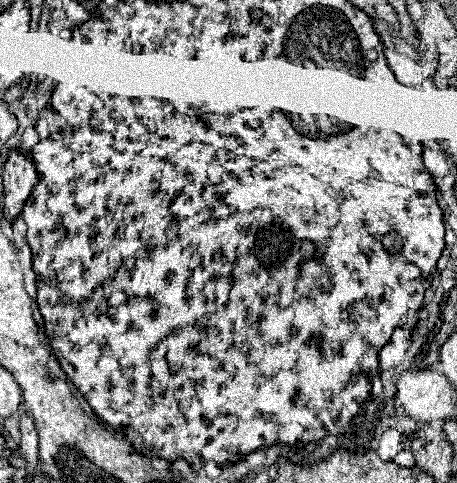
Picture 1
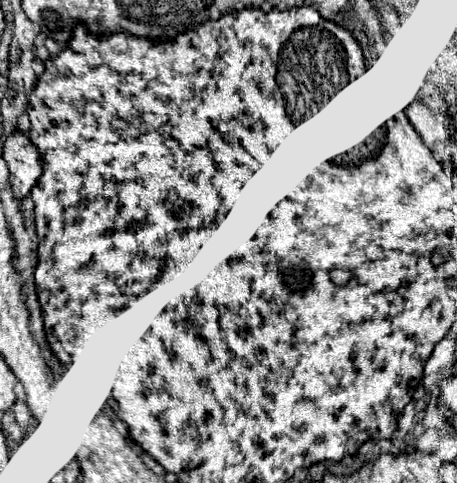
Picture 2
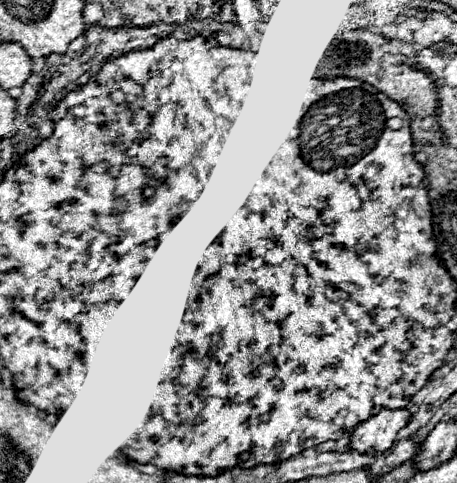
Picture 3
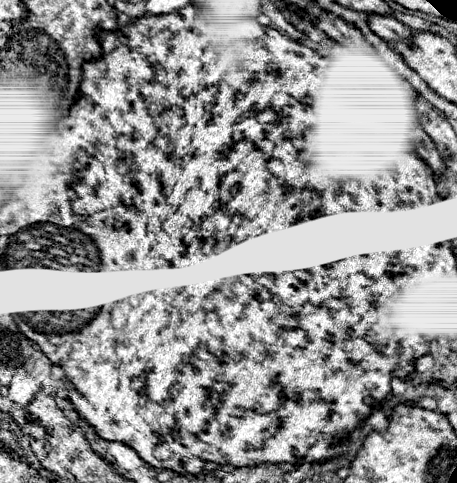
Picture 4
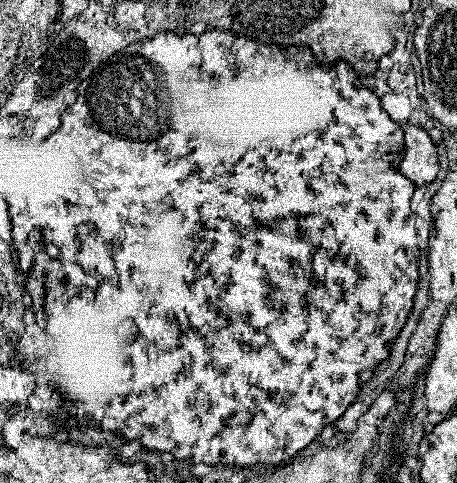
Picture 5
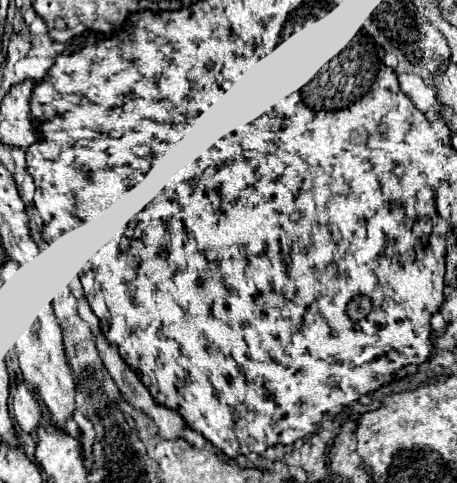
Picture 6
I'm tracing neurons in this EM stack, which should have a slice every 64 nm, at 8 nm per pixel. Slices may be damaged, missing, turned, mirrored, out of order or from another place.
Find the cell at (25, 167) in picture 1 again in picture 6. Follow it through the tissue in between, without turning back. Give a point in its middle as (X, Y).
(14, 128)

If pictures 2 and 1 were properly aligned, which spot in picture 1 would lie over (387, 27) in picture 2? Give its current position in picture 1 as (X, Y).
(407, 16)

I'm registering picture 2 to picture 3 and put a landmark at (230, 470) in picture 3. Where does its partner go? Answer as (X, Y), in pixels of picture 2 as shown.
(43, 320)

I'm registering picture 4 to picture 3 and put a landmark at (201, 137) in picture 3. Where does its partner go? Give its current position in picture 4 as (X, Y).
(147, 345)

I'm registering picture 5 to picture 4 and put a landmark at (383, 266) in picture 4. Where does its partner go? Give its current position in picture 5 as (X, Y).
(276, 384)

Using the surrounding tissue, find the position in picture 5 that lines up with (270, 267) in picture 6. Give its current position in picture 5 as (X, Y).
(209, 288)

